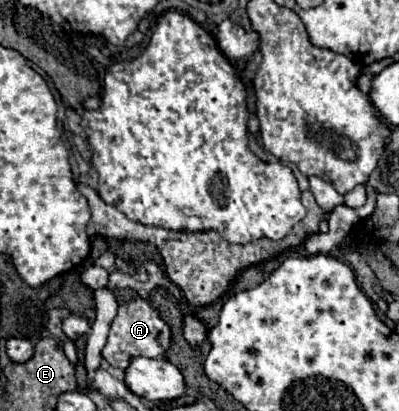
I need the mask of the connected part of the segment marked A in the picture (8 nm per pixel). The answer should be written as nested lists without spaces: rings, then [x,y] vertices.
[[[136,298],[132,302],[126,302],[118,308],[118,314],[110,326],[110,334],[106,340],[106,346],[102,350],[102,356],[112,364],[118,366],[120,370],[130,364],[134,356],[146,356],[146,358],[164,358],[166,350],[170,348],[172,334],[170,328],[160,320],[158,312],[144,300]]]

